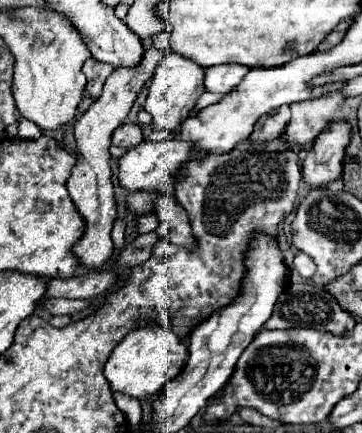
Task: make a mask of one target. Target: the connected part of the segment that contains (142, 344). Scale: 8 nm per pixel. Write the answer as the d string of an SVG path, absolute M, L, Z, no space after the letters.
M151 327L151 329L137 329L129 333L109 355L105 363L105 377L113 391L119 391L123 395L145 399L151 395L159 395L159 389L171 379L175 379L185 365L187 359L187 347L181 343L181 339L163 327Z

